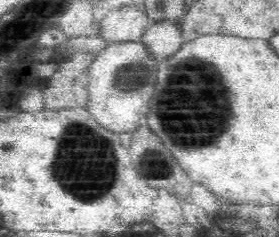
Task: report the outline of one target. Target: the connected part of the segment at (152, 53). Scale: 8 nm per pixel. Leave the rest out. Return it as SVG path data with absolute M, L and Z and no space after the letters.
M176 22L151 23L140 39L140 44L145 48L149 57L159 62L171 57L183 42Z

